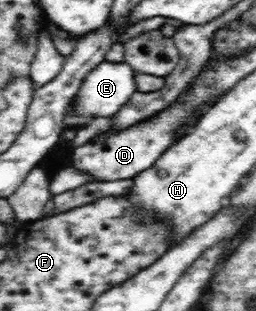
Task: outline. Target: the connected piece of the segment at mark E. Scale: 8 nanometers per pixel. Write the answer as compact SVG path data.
M124 62L98 64L75 94L73 112L78 116L113 117L137 91L136 73Z

